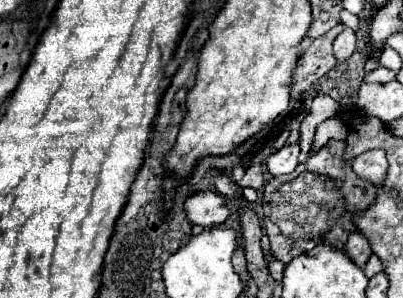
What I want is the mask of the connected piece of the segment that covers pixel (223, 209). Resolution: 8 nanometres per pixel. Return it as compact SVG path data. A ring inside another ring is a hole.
M199 191L195 195L189 195L183 207L185 207L187 221L199 227L213 227L229 217L225 197L213 191Z

